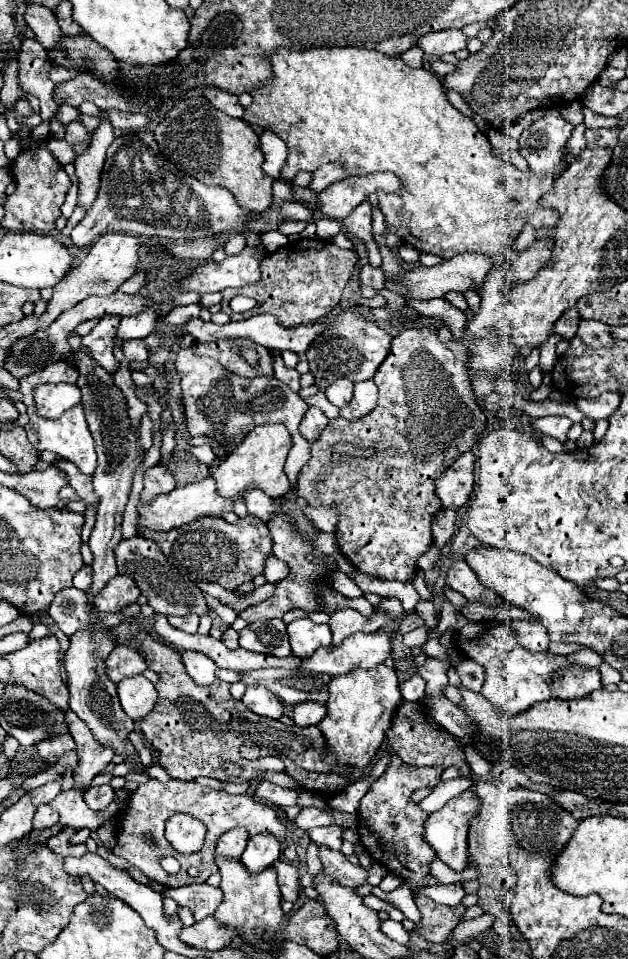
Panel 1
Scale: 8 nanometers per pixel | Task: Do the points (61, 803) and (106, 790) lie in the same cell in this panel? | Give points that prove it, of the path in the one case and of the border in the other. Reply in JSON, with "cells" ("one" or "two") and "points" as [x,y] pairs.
{"cells":"two","points":[[83,792],[83,798],[86,802],[86,805],[88,805],[88,807],[90,807],[90,809],[93,809],[94,811],[105,811],[113,802]]}

